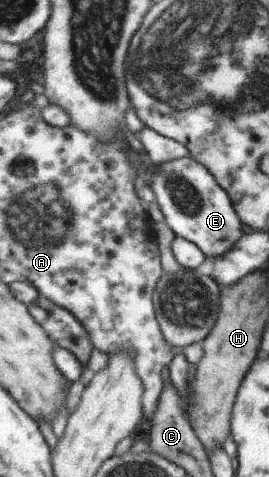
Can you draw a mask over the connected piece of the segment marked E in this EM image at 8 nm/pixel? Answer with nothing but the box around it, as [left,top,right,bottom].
[147,154,246,256]

